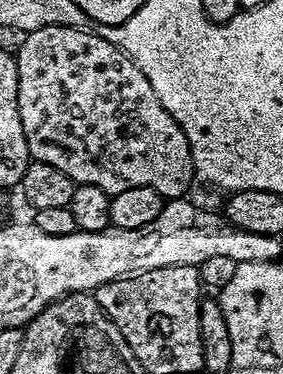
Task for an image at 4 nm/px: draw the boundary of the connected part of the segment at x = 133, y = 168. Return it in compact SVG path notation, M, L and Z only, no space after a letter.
M59 24L44 26L35 32L25 33L23 40L26 41L19 46L18 52L16 51L18 109L20 110L20 122L24 126L24 138L28 142L31 157L40 162L48 162L48 166L56 166L56 170L68 174L68 178L72 178L75 185L96 186L100 190L110 193L111 196L120 194L120 190L132 190L132 186L148 186L161 194L163 201L183 199L189 193L186 191L189 190L190 183L195 183L196 180L192 150L184 130L180 130L180 126L172 118L172 114L168 114L168 110L164 110L160 98L156 98L156 90L152 90L152 82L148 82L148 78L144 78L144 74L140 74L140 70L134 65L132 58L128 58L128 54L124 54L121 48L112 46L112 42L100 38L97 31L85 32L86 30L82 26L77 28L69 28Z

